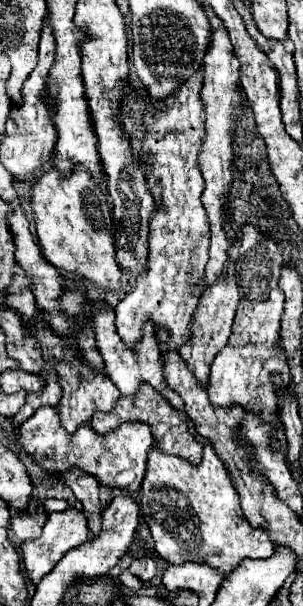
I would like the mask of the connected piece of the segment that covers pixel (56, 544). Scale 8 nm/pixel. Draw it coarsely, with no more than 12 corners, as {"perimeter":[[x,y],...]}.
{"perimeter":[[49,513],[41,537],[21,545],[27,575],[39,583],[63,553],[83,545],[87,517]]}

